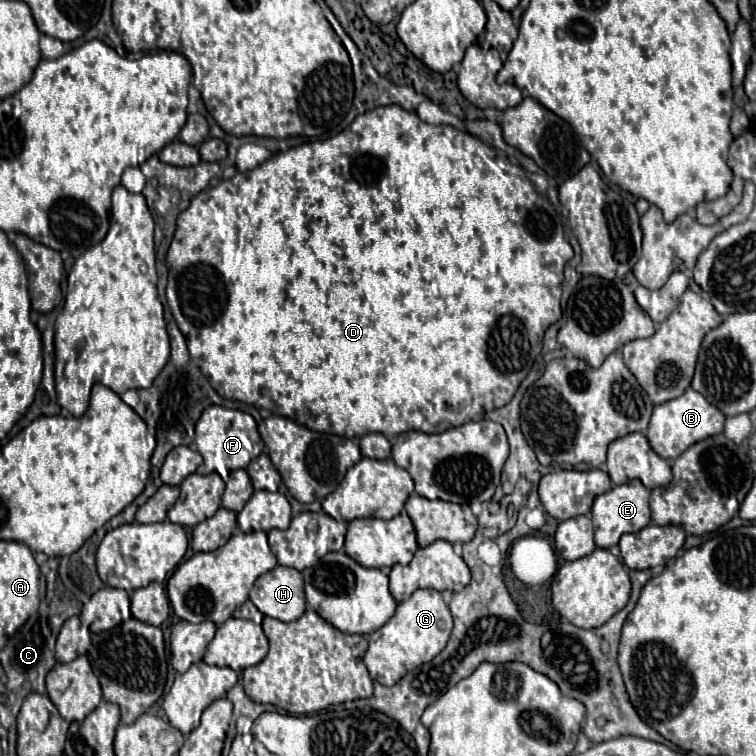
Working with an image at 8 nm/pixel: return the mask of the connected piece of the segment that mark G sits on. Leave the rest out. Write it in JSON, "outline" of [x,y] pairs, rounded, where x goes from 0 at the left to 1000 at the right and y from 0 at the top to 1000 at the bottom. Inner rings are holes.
{"outline":[[[553,779],[542,787],[542,792],[526,800],[524,811],[511,827],[487,840],[487,861],[481,866],[481,880],[495,901],[519,909],[540,888],[548,888],[558,877],[571,874],[571,869],[577,869],[577,864],[582,864],[593,851],[595,837],[598,813],[585,795],[585,787],[574,779]]]}

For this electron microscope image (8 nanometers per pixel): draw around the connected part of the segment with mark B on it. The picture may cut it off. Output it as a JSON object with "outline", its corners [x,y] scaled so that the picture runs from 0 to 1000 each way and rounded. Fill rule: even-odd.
{"outline":[[[910,512],[905,517],[905,522],[881,530],[876,536],[865,538],[854,578],[860,583],[860,591],[876,604],[876,607],[894,607],[899,599],[905,599],[913,589],[934,581],[934,578],[944,578],[950,573],[955,573],[958,567],[958,546],[939,536],[929,520],[918,517],[915,512]]]}

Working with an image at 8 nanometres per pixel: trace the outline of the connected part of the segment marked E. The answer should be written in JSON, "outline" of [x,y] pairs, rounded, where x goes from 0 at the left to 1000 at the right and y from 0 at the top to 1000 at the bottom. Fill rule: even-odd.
{"outline":[[[833,636],[825,642],[815,642],[807,649],[791,655],[783,668],[783,692],[786,692],[786,716],[791,724],[807,726],[817,721],[817,713],[825,705],[841,705],[852,700],[860,687],[860,671],[857,671],[860,649],[849,642],[849,636]]]}

